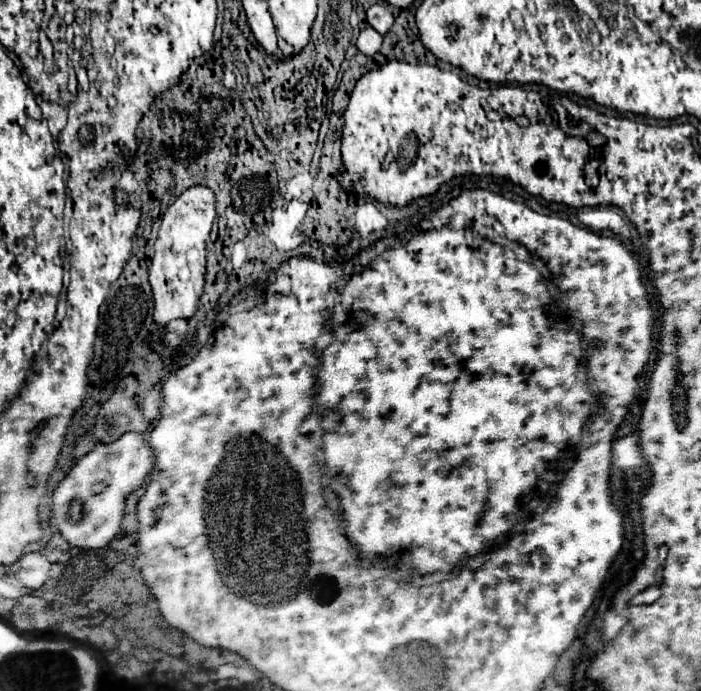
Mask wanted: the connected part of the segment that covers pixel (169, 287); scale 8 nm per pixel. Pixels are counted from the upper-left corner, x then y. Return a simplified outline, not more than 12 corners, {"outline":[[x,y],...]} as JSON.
{"outline":[[193,186],[163,216],[155,322],[191,318],[215,196]]}

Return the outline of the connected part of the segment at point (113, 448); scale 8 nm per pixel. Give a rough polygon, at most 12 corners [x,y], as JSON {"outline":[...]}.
{"outline":[[143,434],[97,444],[51,496],[75,548],[107,546],[151,474]]}

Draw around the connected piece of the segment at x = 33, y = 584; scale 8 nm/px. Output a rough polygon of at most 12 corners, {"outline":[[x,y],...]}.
{"outline":[[25,554],[17,578],[29,588],[43,586],[43,556]]}

